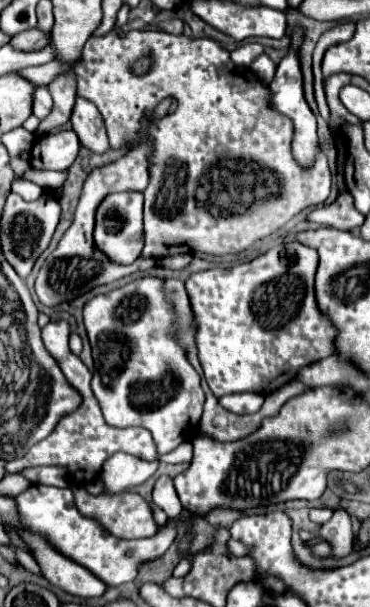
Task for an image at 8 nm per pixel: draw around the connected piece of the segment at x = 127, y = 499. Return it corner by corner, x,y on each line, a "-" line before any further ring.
72,487
72,491
74,491
74,497
78,497
78,511
86,517
92,517
92,519
100,521
102,527
108,533
112,533
114,537
118,537
118,531
128,531
130,539
142,539
142,537
152,537
158,531
158,525
152,517
150,505
138,493
124,491
124,493
118,493
118,495
94,497
84,487

